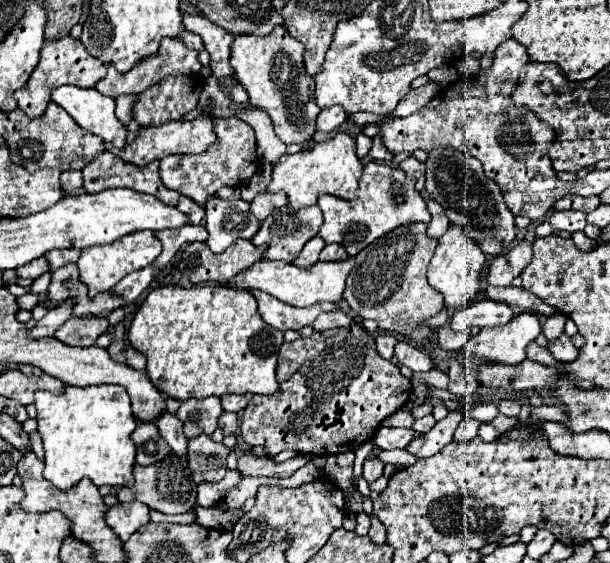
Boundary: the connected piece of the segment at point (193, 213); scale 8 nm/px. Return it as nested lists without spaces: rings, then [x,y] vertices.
[[[181,196],[181,198],[179,198],[177,208],[179,208],[183,214],[187,214],[187,216],[189,216],[191,224],[205,226],[205,222],[203,222],[203,218],[205,218],[205,208],[203,208],[203,206],[199,206],[197,202],[191,202],[191,198],[183,198],[183,196]]]

